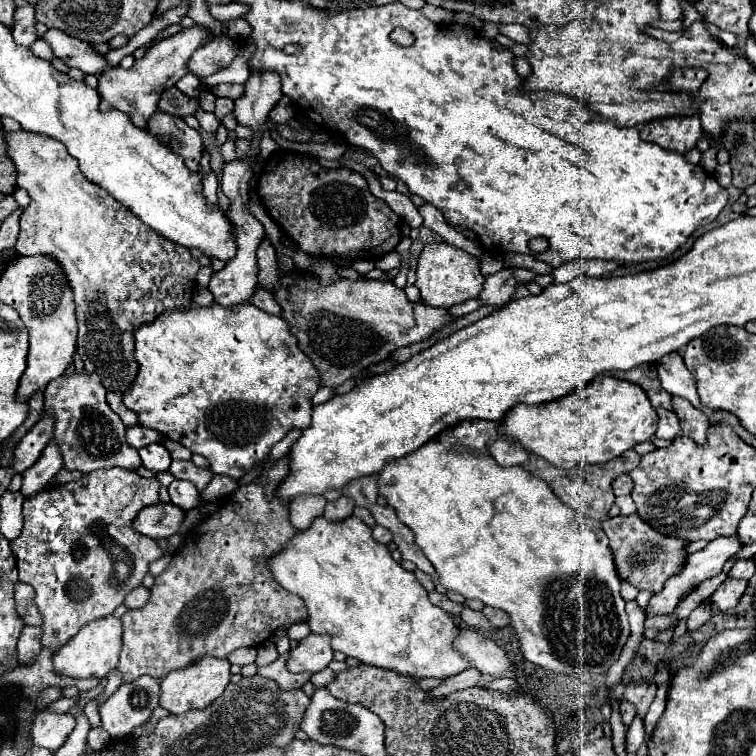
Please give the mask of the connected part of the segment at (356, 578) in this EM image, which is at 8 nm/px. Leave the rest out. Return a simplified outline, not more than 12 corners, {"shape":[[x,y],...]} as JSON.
{"shape":[[354,515],[268,567],[346,657],[418,679],[470,667],[452,617]]}

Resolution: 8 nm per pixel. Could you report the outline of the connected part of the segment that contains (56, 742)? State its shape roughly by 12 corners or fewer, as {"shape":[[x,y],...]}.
{"shape":[[38,711],[30,731],[36,747],[56,751],[76,719]]}

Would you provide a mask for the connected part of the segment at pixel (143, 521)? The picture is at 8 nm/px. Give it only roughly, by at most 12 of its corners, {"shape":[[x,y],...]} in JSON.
{"shape":[[172,503],[144,507],[134,529],[152,539],[178,531],[184,511]]}

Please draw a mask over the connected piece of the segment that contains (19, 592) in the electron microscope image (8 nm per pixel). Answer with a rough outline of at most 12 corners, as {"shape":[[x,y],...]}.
{"shape":[[14,585],[16,609],[26,625],[42,625],[34,587]]}

